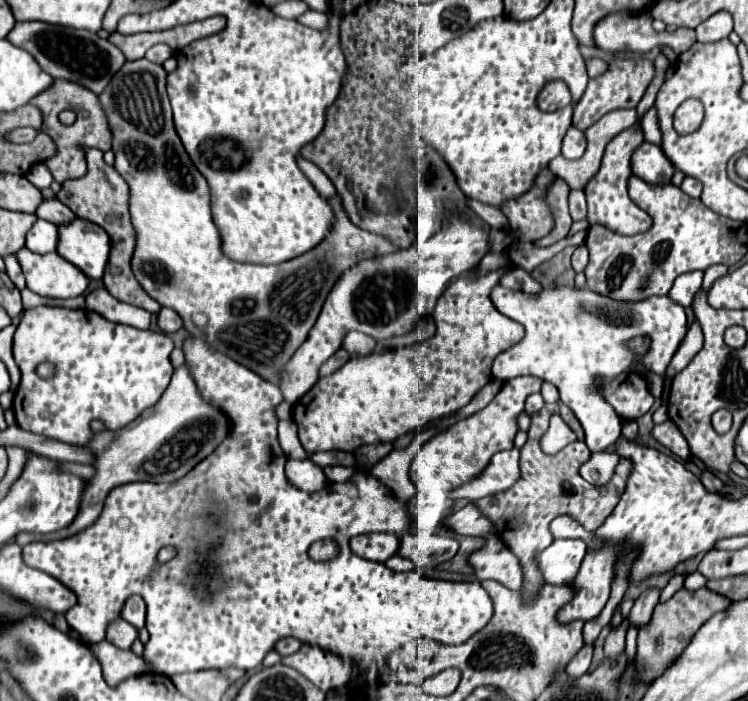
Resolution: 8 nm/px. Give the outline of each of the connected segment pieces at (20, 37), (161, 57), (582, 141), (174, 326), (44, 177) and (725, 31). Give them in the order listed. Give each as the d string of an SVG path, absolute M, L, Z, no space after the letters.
M18 21L14 29L6 35L6 39L16 47L26 49L38 61L38 65L54 79L76 81L92 89L94 93L102 93L112 75L126 63L118 47L114 47L108 39L100 39L96 33L88 33L84 29L54 29L50 23L42 21Z
M154 45L152 49L148 49L148 53L146 53L146 59L148 61L152 61L152 63L164 63L168 57L172 57L174 55L174 51L168 47L168 45Z
M570 127L570 131L564 135L564 141L562 141L562 155L566 159L580 159L586 151L586 135L576 129L576 127Z
M168 307L160 309L156 323L158 323L160 331L164 331L164 333L174 333L174 331L178 331L182 327L182 319Z
M42 163L34 165L34 167L26 173L26 179L28 179L32 185L36 185L38 189L40 189L40 187L50 187L50 183L54 181L52 175L48 173L46 165L42 165Z
M720 11L696 27L696 37L700 43L712 43L728 37L730 31L732 31L732 15Z

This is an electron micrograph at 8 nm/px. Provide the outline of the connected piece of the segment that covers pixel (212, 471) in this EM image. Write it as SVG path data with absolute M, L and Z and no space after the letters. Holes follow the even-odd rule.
M188 337L184 341L184 357L186 357L186 365L190 369L190 375L194 377L194 383L202 395L202 399L206 403L212 403L214 407L218 407L220 411L224 411L224 415L232 421L232 427L226 435L226 439L218 445L218 449L214 449L204 461L200 461L184 479L174 481L174 483L126 483L120 485L116 489L112 489L104 501L104 509L100 513L100 517L86 527L84 531L60 539L60 541L48 541L48 543L28 543L22 549L22 557L24 563L38 569L38 571L46 571L48 575L56 577L58 581L62 581L68 589L72 589L78 597L78 603L66 613L66 621L68 625L80 633L80 637L86 643L100 643L104 641L104 629L108 625L108 621L114 621L120 615L120 607L124 605L124 601L130 595L142 595L142 599L146 601L146 622L145 627L148 630L149 641L144 645L144 661L148 665L152 665L154 673L172 677L176 673L188 673L188 671L202 671L202 669L226 669L226 667L238 667L238 669L256 669L262 665L264 655L274 649L276 641L282 637L296 637L302 643L332 651L334 655L348 659L352 663L352 667L356 669L356 677L354 681L368 681L368 679L376 679L386 661L388 655L396 649L400 649L404 643L426 637L426 639L434 639L438 643L446 643L446 645L460 645L464 641L468 641L472 635L476 635L478 631L482 631L490 617L492 617L492 601L488 597L488 593L482 589L482 585L478 581L472 583L450 583L450 581L434 581L434 579L426 579L420 577L418 571L408 571L408 573L396 573L392 569L388 569L384 563L374 563L368 559L362 559L358 555L354 555L350 551L350 537L360 535L360 533L374 533L374 531L384 531L384 533L394 533L394 535L402 535L406 531L410 531L410 511L404 503L400 503L378 479L374 479L370 473L358 471L354 475L352 481L348 483L332 483L330 487L324 487L318 493L304 493L296 487L292 487L288 483L288 479L284 477L284 465L286 465L286 455L280 451L278 439L276 439L276 425L278 425L278 417L276 417L276 407L282 403L282 393L276 385L264 381L260 375L256 375L254 371L250 371L248 367L232 361L230 357L226 357L224 353L212 349L206 341L198 339L198 337ZM320 539L334 539L340 545L340 553L336 559L326 561L326 563L316 563L308 557L308 547L314 541ZM162 547L176 547L178 555L174 559L170 559L166 565L156 561L156 555Z

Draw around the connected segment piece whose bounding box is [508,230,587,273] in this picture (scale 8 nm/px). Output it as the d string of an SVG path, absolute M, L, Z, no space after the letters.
M579 231L572 236L567 236L555 244L539 248L530 242L519 242L510 248L508 254L511 262L522 267L528 273L531 273L538 265L548 261L554 255L558 254L565 247L573 245L578 246L585 242L587 231Z

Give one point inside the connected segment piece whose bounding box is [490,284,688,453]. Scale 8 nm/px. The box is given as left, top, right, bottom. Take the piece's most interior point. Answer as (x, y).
(574, 337)

